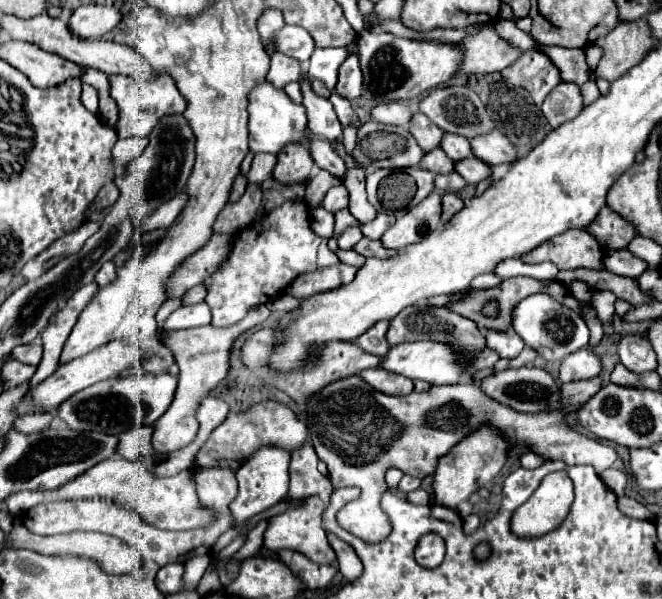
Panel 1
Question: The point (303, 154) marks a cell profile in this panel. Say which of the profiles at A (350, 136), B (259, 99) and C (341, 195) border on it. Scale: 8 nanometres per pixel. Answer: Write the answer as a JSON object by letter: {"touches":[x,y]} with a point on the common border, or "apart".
{"A":"apart","B":{"touches":[293,142]},"C":"apart"}

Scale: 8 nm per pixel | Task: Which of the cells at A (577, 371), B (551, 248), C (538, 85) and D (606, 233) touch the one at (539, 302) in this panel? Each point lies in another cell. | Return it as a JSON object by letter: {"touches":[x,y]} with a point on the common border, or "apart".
{"A":{"touches":[572,353]},"B":"apart","C":"apart","D":"apart"}

